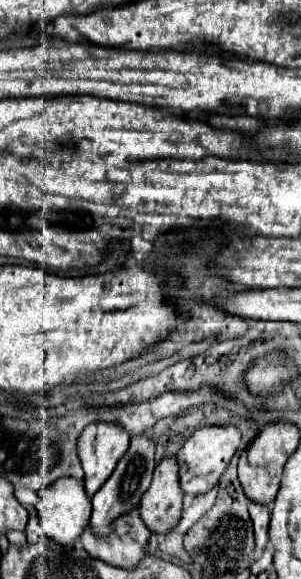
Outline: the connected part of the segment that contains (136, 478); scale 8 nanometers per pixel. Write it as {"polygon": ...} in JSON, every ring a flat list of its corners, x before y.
{"polygon":[[145,436,131,438,129,452,119,460,113,476,109,476,109,480,93,496,93,516,91,516,89,526,95,536,99,536,99,538,109,536,115,530,113,528,115,520,139,506,139,500,141,500,143,492,149,488,151,478,153,478,153,470,155,470,153,454,155,454,155,444,149,438,145,438]]}

